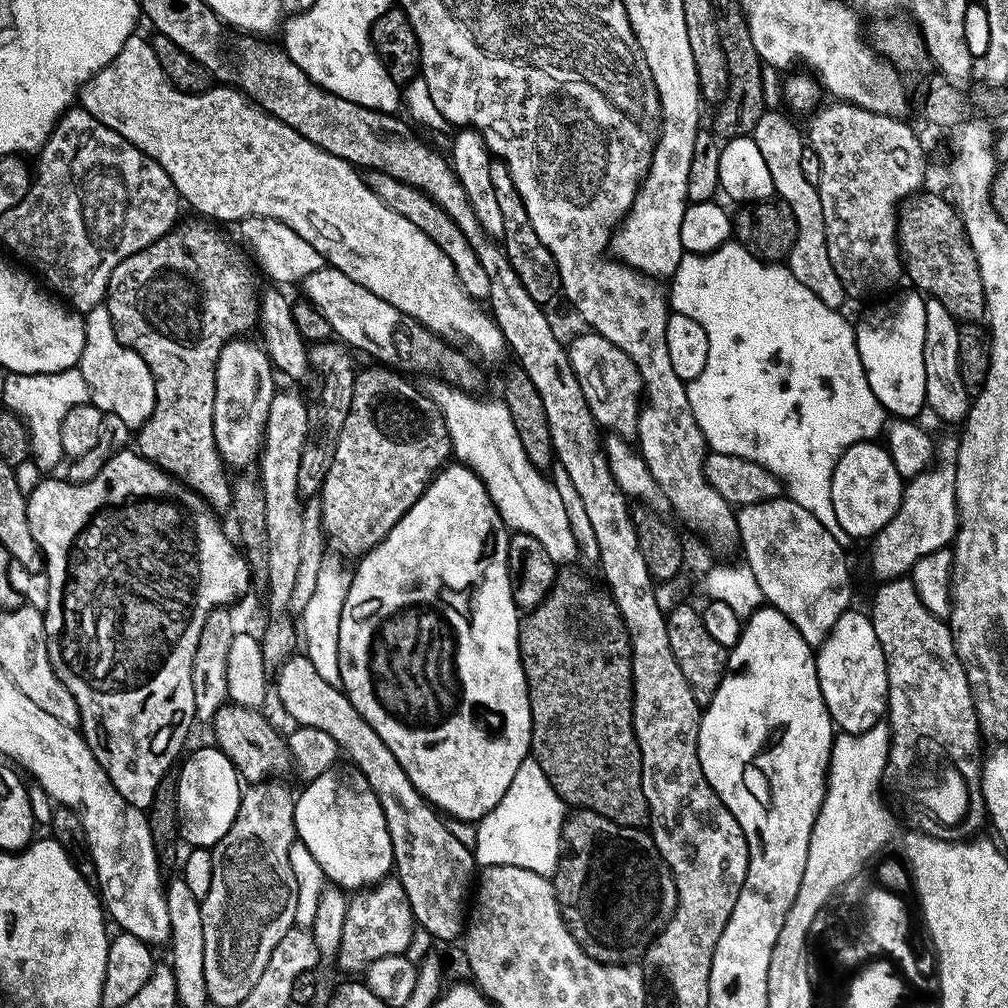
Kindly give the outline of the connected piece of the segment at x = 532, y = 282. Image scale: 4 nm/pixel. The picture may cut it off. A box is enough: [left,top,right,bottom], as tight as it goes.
[490,158,561,306]

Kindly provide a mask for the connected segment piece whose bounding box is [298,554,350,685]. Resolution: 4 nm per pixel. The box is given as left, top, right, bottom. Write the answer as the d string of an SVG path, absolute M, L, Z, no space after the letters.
M332 554L325 555L318 571L318 582L315 583L314 594L310 597L303 612L298 616L298 632L302 637L302 652L310 662L314 664L314 669L332 685L340 684L340 667L338 666L338 622L342 622L342 602L346 602L348 593L348 582L350 579L349 569L344 569L344 564L338 557Z

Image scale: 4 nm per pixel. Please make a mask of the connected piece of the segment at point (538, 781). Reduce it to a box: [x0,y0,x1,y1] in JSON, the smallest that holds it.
[475,759,566,877]

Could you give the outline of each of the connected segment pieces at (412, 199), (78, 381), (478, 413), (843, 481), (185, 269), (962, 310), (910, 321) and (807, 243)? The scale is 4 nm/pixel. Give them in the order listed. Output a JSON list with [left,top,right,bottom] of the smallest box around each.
[[366,172,490,302],[3,367,89,470],[430,382,577,566],[830,442,905,538],[106,218,258,514],[896,191,983,322],[855,291,926,418],[751,110,846,309]]

